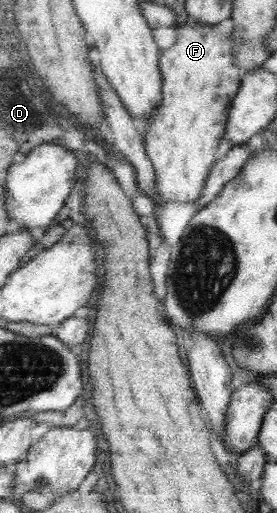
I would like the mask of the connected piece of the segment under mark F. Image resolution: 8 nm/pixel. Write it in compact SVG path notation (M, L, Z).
M187 22L177 26L177 39L160 53L159 69L162 77L162 97L150 121L145 125L144 148L154 167L156 181L155 203L195 202L201 195L207 174L215 163L215 151L223 139L232 99L239 84L239 69L234 66L231 35L215 31L204 23Z

